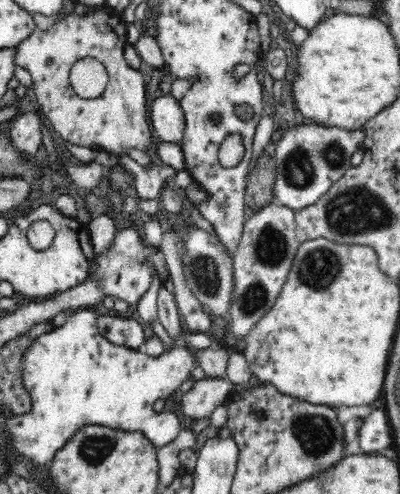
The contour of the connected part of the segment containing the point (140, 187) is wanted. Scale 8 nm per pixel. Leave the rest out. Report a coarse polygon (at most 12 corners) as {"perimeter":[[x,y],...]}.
{"perimeter":[[127,154],[120,165],[134,177],[139,199],[158,200],[177,173],[167,165],[143,167]]}

